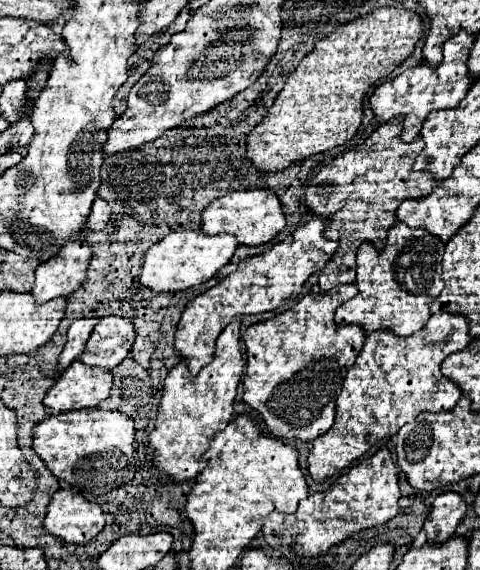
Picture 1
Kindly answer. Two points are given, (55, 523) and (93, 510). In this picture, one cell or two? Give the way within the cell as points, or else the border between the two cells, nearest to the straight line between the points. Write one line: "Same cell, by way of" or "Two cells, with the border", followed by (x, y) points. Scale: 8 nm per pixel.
Same cell, by way of (78, 517)

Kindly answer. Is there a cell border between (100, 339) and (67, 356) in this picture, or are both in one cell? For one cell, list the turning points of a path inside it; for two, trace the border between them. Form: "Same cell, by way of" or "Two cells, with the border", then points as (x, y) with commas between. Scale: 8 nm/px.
Two cells, with the border (80, 360), (86, 348), (86, 343), (90, 339), (94, 327), (98, 324), (99, 318)

